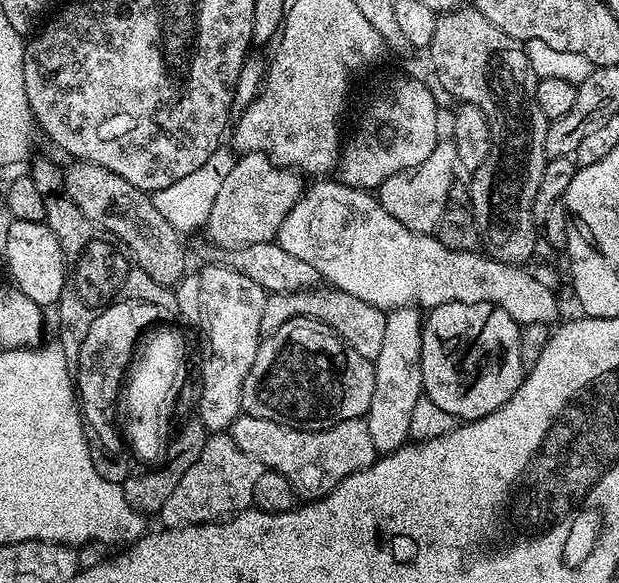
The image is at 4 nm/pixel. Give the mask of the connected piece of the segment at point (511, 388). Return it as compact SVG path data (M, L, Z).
M446 303L427 314L422 333L424 393L461 422L498 411L518 391L526 372L518 356L521 326L490 303Z

